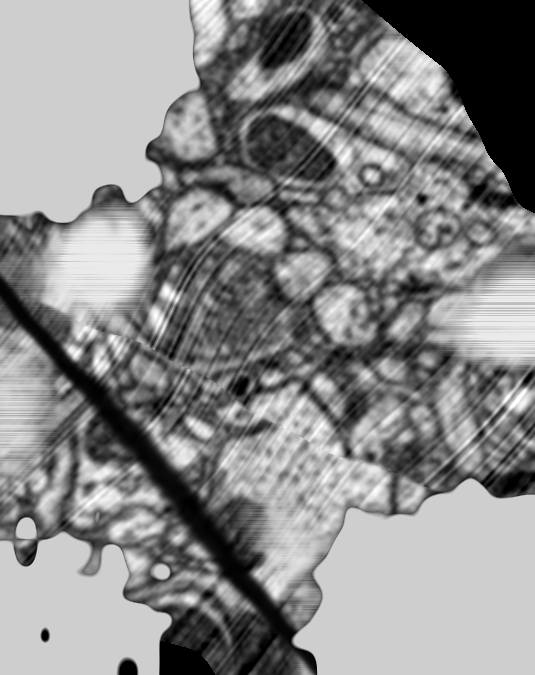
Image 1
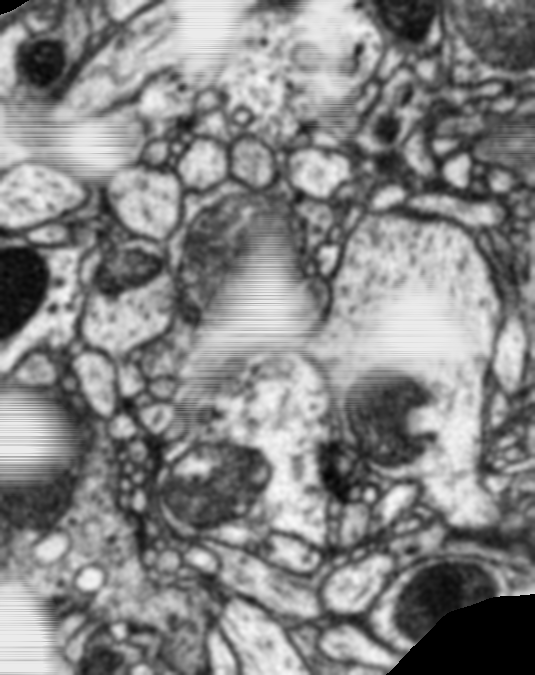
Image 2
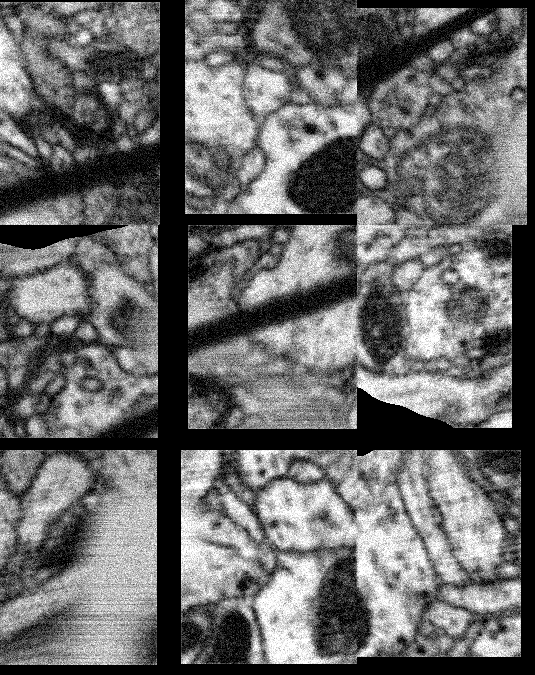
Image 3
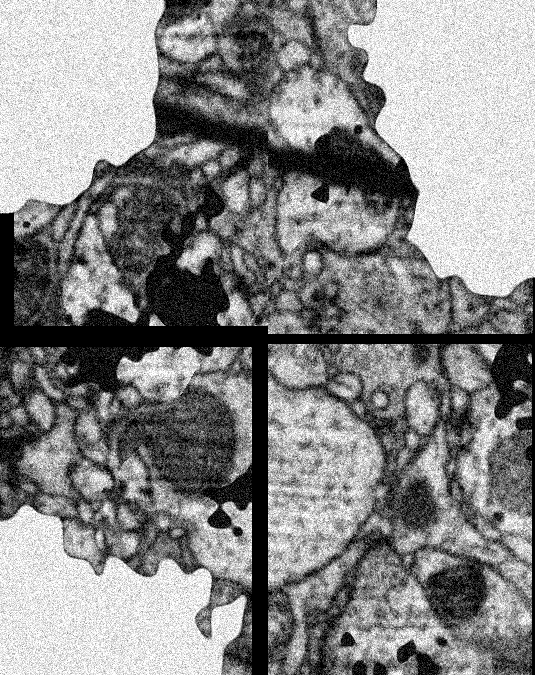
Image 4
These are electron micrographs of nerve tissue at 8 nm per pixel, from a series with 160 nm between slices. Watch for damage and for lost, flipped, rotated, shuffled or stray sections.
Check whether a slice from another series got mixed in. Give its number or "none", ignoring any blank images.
none

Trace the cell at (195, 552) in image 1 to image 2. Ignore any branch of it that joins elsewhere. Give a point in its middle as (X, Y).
(390, 507)

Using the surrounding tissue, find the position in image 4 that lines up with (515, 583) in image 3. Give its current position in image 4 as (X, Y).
(30, 450)

